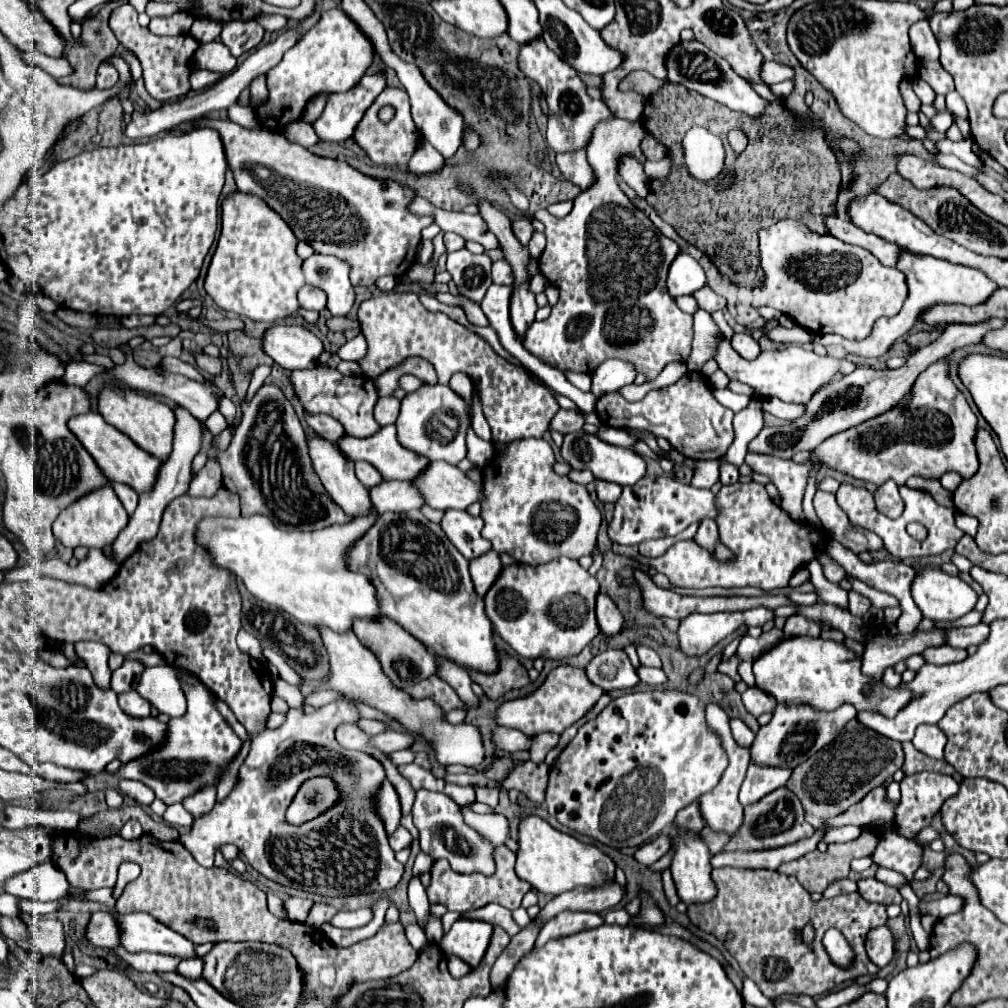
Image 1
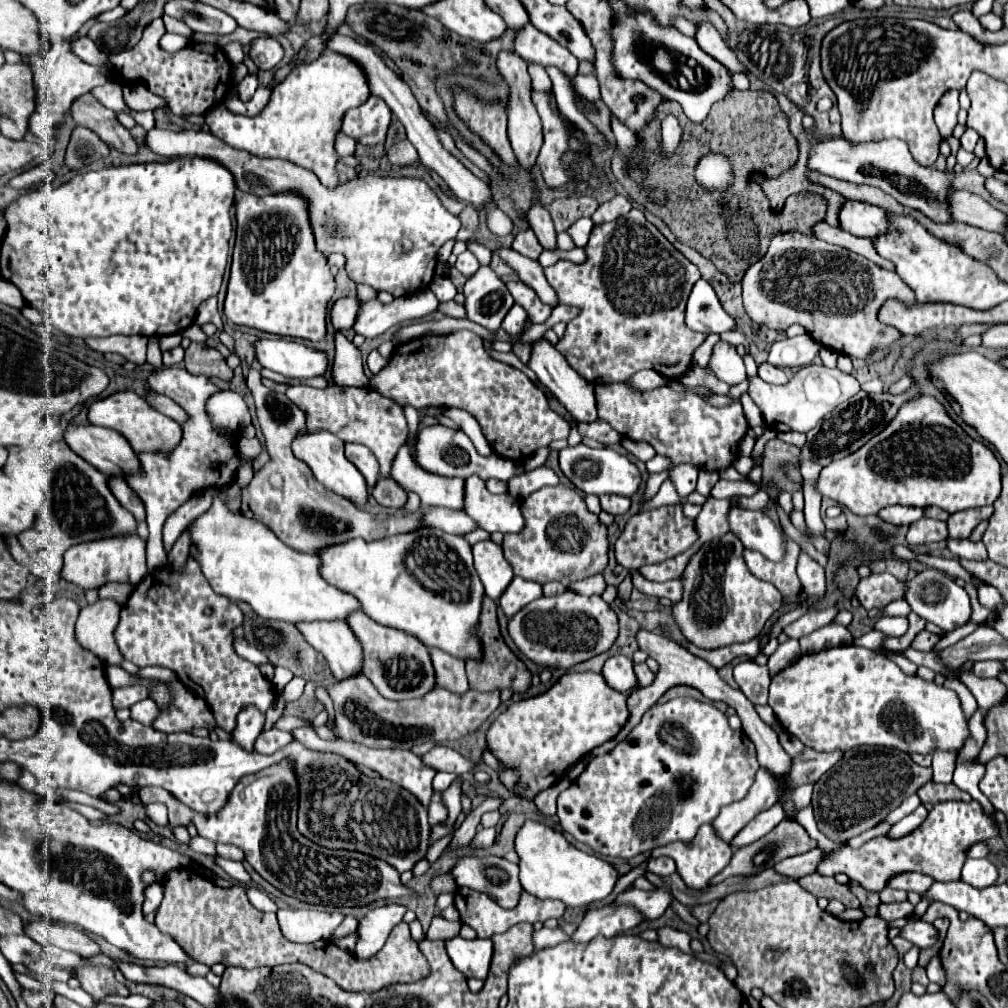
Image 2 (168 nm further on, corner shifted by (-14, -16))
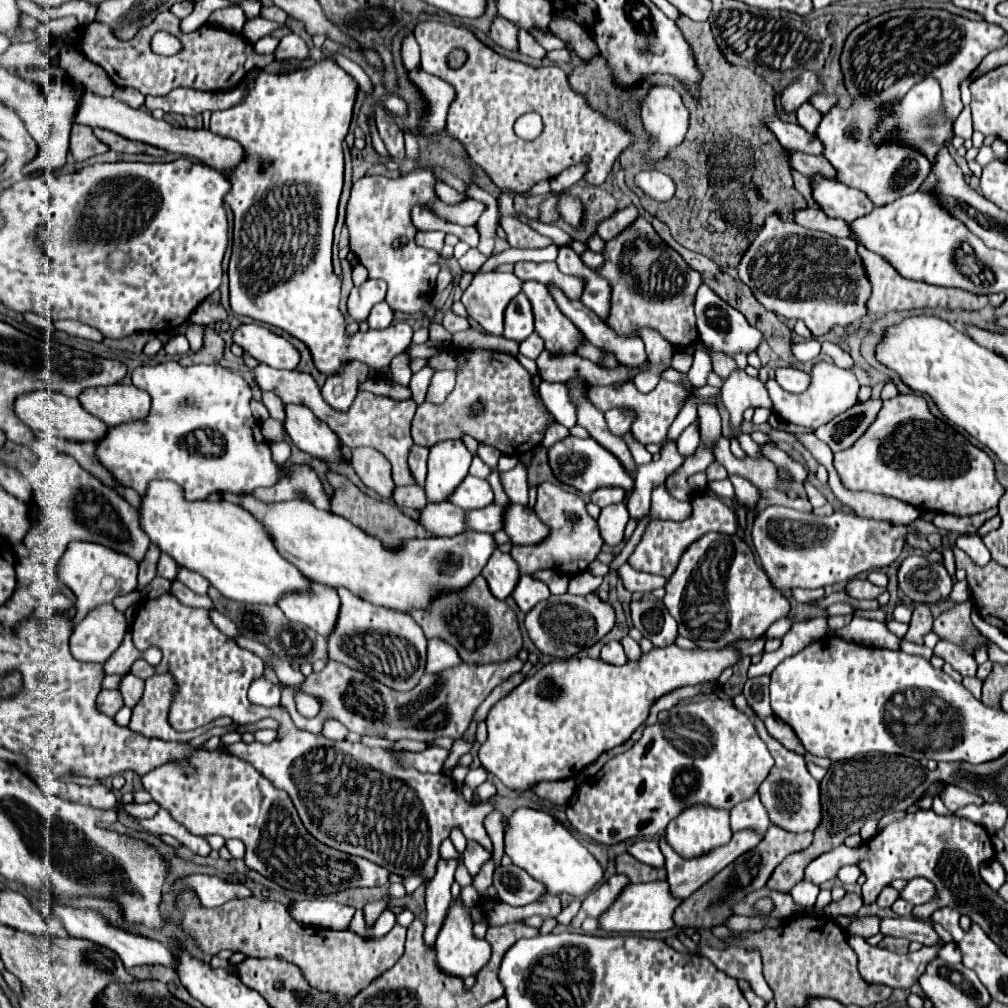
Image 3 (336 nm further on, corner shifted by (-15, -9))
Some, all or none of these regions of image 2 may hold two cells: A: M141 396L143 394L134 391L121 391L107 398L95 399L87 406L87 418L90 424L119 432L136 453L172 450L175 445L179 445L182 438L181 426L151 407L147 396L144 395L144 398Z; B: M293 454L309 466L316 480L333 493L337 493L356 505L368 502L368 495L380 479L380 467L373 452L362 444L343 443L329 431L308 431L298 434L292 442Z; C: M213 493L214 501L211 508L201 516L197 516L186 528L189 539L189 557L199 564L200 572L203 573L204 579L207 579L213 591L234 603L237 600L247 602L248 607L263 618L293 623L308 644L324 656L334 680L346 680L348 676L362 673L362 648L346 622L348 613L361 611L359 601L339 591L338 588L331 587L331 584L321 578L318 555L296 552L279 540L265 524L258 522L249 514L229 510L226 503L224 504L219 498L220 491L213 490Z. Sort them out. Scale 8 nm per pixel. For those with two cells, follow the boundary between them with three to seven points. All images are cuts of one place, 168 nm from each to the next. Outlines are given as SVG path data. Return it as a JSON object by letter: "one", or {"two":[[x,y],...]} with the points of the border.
{"A":"one","B":{"two":[[345,443],[343,453],[362,475],[369,493]]},"C":{"two":[[345,620],[338,618],[299,621],[294,625]]}}

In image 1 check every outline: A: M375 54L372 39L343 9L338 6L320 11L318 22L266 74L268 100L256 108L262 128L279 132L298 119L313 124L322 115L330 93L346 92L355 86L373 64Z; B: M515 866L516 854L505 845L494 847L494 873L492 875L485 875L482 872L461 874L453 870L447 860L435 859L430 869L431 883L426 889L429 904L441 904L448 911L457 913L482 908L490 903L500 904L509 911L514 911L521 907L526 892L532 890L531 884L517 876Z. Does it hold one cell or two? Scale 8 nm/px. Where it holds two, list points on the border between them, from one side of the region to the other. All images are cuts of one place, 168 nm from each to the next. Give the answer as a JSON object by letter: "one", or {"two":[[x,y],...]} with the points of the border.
{"A":{"two":[[329,93],[321,92],[315,94],[304,105],[299,116],[300,118]]},"B":"one"}

